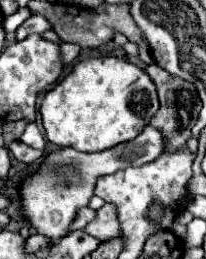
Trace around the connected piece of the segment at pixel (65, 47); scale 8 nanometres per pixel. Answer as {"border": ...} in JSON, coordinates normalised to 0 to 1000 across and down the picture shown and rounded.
{"border":[[[286,170],[286,216],[306,224],[316,247],[345,247],[345,239],[374,224],[383,193],[393,193],[393,185],[383,185],[374,170]]]}

